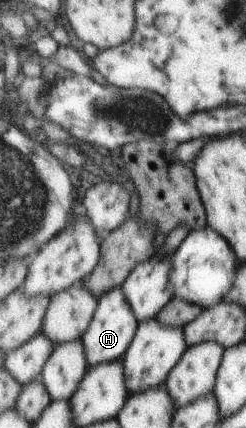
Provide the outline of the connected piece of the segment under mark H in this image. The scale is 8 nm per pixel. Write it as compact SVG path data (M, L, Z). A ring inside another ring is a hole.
M123 285L107 291L100 297L94 319L91 321L88 331L82 337L89 367L124 359L137 335L138 326L138 318L132 306L128 303Z

